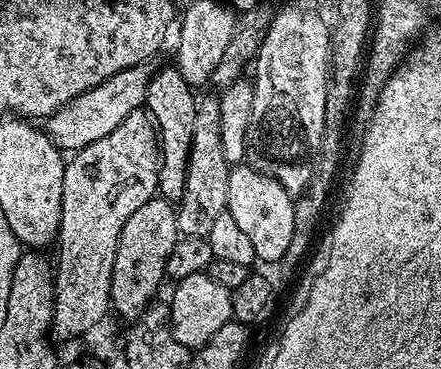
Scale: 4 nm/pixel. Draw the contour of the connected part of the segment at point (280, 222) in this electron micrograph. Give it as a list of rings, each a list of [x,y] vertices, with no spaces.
[[[242,163],[230,168],[227,179],[227,211],[234,217],[255,250],[257,261],[281,262],[290,246],[295,230],[294,194],[283,188],[277,180],[266,173]]]

